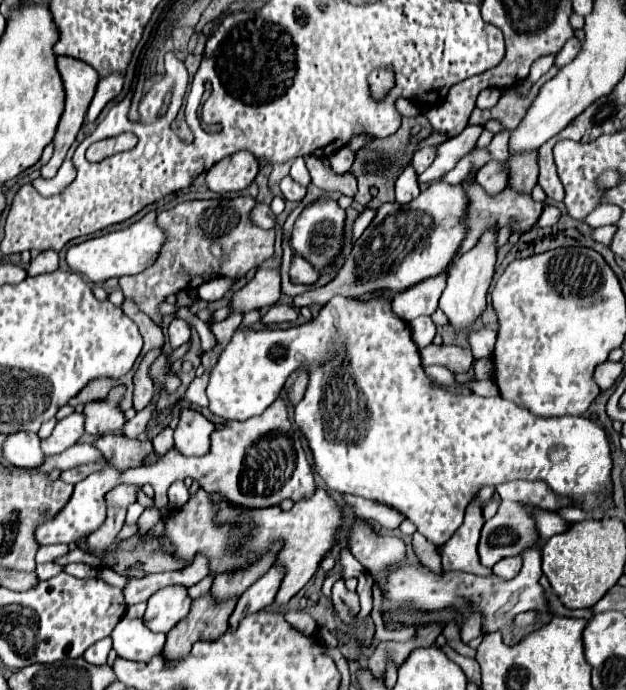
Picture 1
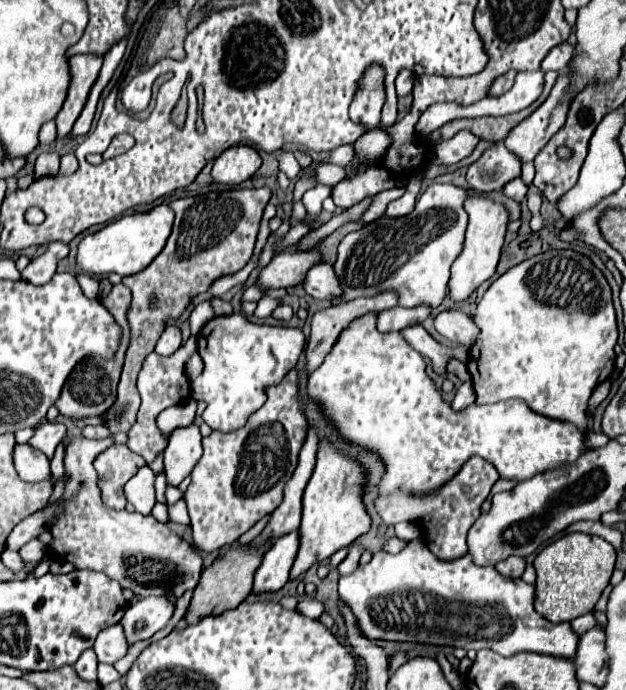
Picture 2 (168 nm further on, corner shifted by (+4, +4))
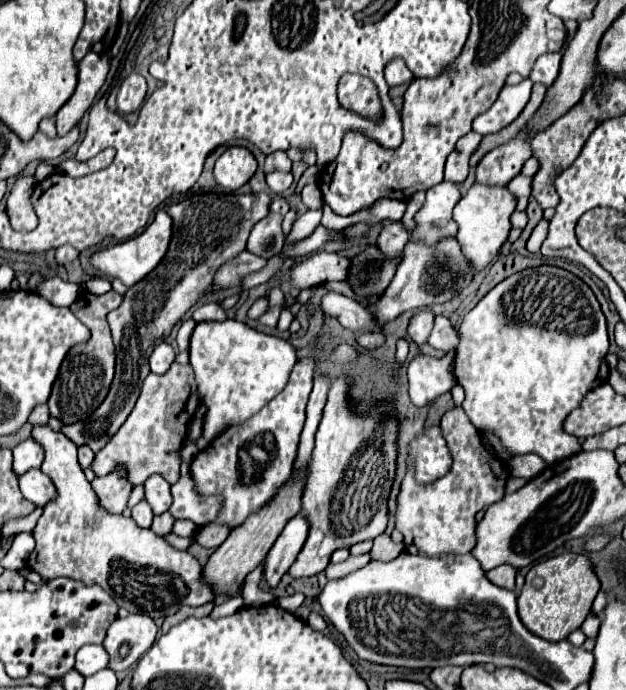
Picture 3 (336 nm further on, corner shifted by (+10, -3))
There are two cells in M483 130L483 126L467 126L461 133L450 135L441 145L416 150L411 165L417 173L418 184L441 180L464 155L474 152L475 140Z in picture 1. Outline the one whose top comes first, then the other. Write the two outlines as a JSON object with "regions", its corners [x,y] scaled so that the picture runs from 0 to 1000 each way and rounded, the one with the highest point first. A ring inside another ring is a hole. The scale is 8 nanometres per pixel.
{"regions":[[[[746,183],[736,193],[719,196],[711,207],[698,212],[698,226],[690,239],[666,254],[668,267],[688,267],[692,262],[704,261],[741,225],[757,220],[759,203],[764,203],[772,188],[772,183]]],[[[698,212],[692,213],[676,213],[671,217],[665,217],[657,229],[657,239],[661,241],[661,246],[666,254],[681,248],[690,235],[696,230],[698,226]]]]}

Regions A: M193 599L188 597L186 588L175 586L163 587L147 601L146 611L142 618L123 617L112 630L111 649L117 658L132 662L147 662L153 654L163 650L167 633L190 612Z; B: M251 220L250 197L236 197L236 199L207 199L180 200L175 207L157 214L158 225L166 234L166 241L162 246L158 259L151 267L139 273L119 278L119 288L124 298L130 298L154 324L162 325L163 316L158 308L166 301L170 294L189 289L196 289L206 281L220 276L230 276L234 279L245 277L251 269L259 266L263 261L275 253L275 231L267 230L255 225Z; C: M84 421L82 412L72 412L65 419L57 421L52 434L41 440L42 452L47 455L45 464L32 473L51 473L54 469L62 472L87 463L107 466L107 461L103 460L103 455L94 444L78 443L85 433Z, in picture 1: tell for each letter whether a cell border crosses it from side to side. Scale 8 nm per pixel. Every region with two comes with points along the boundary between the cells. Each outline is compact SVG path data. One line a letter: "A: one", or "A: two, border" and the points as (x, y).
A: two, border (142, 618), (141, 621), (151, 631), (166, 634)
B: one
C: two, border (77, 442), (56, 455), (47, 456)

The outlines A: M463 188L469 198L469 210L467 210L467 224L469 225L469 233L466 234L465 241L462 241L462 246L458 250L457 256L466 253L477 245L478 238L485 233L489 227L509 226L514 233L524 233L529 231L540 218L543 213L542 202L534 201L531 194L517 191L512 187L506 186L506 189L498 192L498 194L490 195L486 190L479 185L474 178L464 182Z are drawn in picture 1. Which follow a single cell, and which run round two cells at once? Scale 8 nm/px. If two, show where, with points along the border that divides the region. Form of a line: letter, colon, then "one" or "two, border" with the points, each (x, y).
A: one

